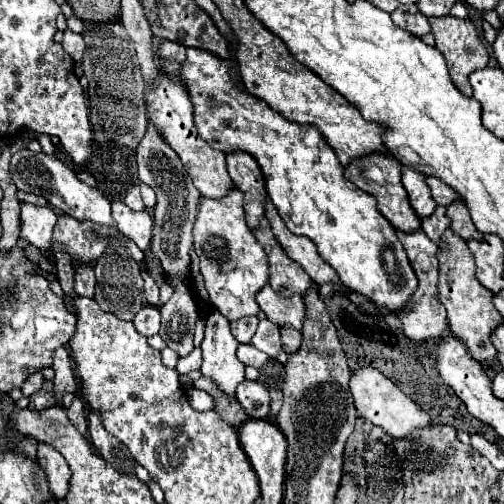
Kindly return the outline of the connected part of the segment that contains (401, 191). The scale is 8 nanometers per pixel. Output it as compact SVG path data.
M372 153L366 155L362 159L356 159L354 163L350 163L350 167L344 169L344 175L358 185L362 191L374 195L378 199L378 209L382 211L382 215L398 229L404 233L414 233L420 227L420 217L416 215L416 211L412 209L410 201L408 201L408 193L400 181L400 163L390 157L390 155L380 155L380 153Z

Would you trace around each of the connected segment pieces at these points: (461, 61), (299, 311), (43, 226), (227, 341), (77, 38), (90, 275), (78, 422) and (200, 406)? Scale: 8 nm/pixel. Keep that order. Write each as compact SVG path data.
M446 15L446 17L432 17L430 19L430 27L432 27L432 33L436 37L436 47L438 51L446 57L446 63L448 63L448 71L450 71L450 77L454 81L454 85L466 95L466 97L472 97L472 85L468 81L468 75L476 69L484 69L488 65L488 51L484 47L484 43L480 41L480 35L476 31L476 27L470 23L470 21L464 21L464 19L456 19L452 15Z
M266 285L266 289L262 289L262 293L258 293L256 297L260 309L266 313L266 317L276 323L278 327L294 327L294 329L302 329L304 325L304 317L306 317L306 307L304 307L304 299L294 295L290 299L286 297L278 297L278 293L274 293L270 289L270 285Z
M22 203L22 239L32 243L41 254L52 261L50 237L56 225L56 213L50 207Z
M214 309L206 321L206 335L202 341L202 375L212 377L218 387L234 395L238 383L244 379L244 365L236 357L236 337L230 333L230 321Z
M66 29L63 33L61 44L63 49L70 55L70 57L72 57L74 62L81 61L86 48L81 34Z
M90 263L86 265L74 265L74 287L76 293L80 297L94 297L94 287L96 287L96 279L94 279L94 269Z
M80 395L74 397L72 405L68 407L68 415L70 415L70 421L78 427L78 431L82 435L88 435L88 421L86 421L86 403Z
M188 389L188 401L194 405L196 411L210 411L214 407L212 397L200 389Z

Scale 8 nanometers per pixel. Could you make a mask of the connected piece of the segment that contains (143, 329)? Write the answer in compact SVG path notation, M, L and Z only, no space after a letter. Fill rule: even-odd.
M144 305L134 317L134 327L138 329L138 333L146 337L158 333L160 331L160 309L152 305Z

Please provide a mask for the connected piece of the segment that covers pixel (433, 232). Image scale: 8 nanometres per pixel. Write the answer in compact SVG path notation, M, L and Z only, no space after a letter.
M438 205L436 211L430 215L430 217L424 217L422 219L422 231L432 239L436 241L438 245L442 245L442 249L446 249L446 243L442 241L442 233L450 227L450 219L446 215L446 207Z

